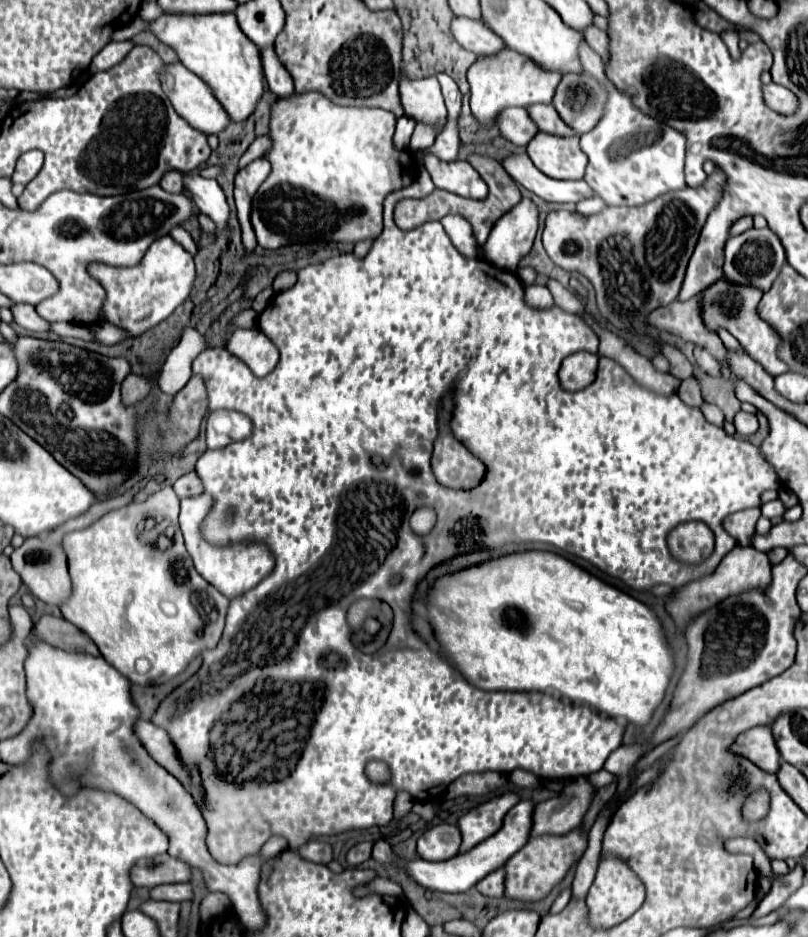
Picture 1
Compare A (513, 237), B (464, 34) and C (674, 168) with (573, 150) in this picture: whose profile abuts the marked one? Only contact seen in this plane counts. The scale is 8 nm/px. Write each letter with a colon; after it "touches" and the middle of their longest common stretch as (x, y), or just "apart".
A: apart
B: apart
C: touches (585, 156)

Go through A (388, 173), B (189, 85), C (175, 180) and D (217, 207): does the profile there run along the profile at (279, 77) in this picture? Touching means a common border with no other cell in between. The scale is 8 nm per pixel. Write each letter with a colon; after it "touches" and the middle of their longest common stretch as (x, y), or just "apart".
A: touches (286, 98)
B: apart
C: apart
D: apart

